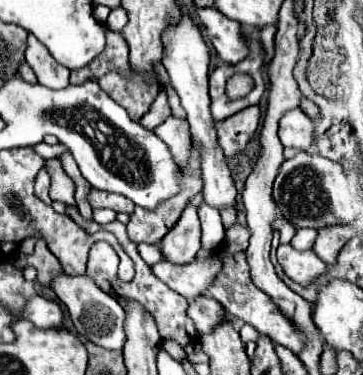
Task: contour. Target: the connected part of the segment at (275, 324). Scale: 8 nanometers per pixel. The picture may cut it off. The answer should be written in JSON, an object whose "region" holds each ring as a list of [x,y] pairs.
{"region":[[[232,254],[232,256],[224,256],[224,266],[220,270],[220,278],[216,278],[216,282],[208,288],[208,294],[218,300],[222,304],[222,308],[234,316],[240,318],[242,322],[254,326],[260,334],[272,338],[274,344],[282,344],[288,350],[292,350],[294,354],[298,354],[304,346],[304,340],[300,338],[302,334],[298,334],[298,330],[280,314],[280,310],[274,306],[274,302],[270,300],[270,296],[266,296],[262,290],[258,290],[252,280],[250,280],[250,268],[246,262],[246,256],[240,254]]]}

